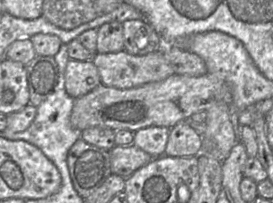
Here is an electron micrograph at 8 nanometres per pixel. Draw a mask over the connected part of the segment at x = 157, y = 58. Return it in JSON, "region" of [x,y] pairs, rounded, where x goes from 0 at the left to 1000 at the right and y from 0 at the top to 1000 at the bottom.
{"region":[[[597,236],[535,271],[480,271],[458,246],[352,261],[337,305],[359,340],[370,409],[436,438],[509,429],[641,365]]]}

